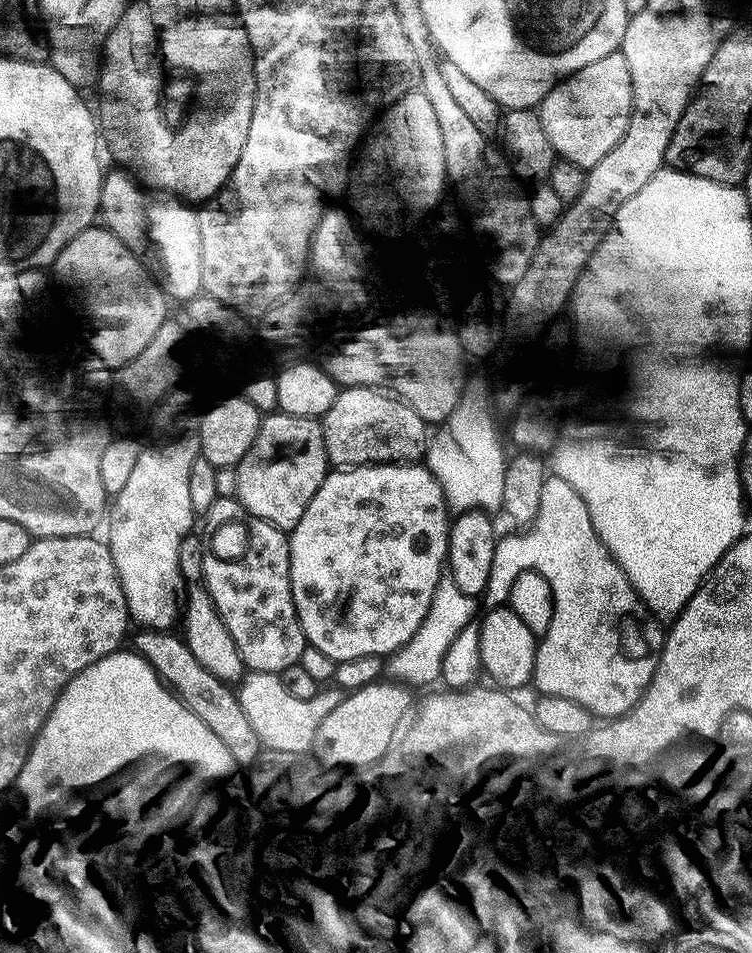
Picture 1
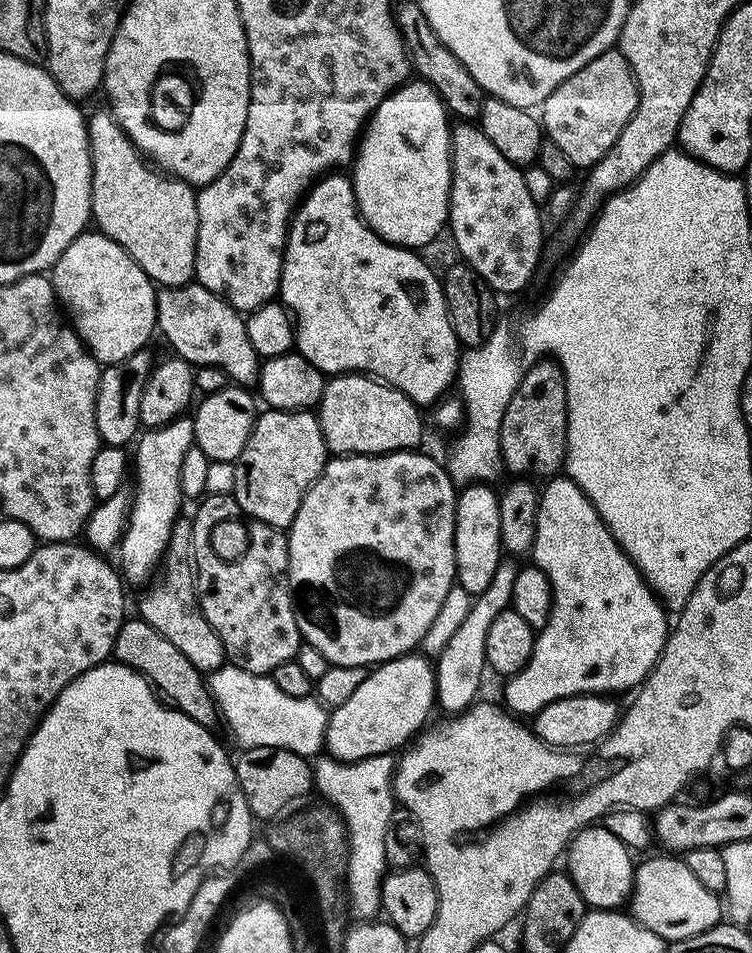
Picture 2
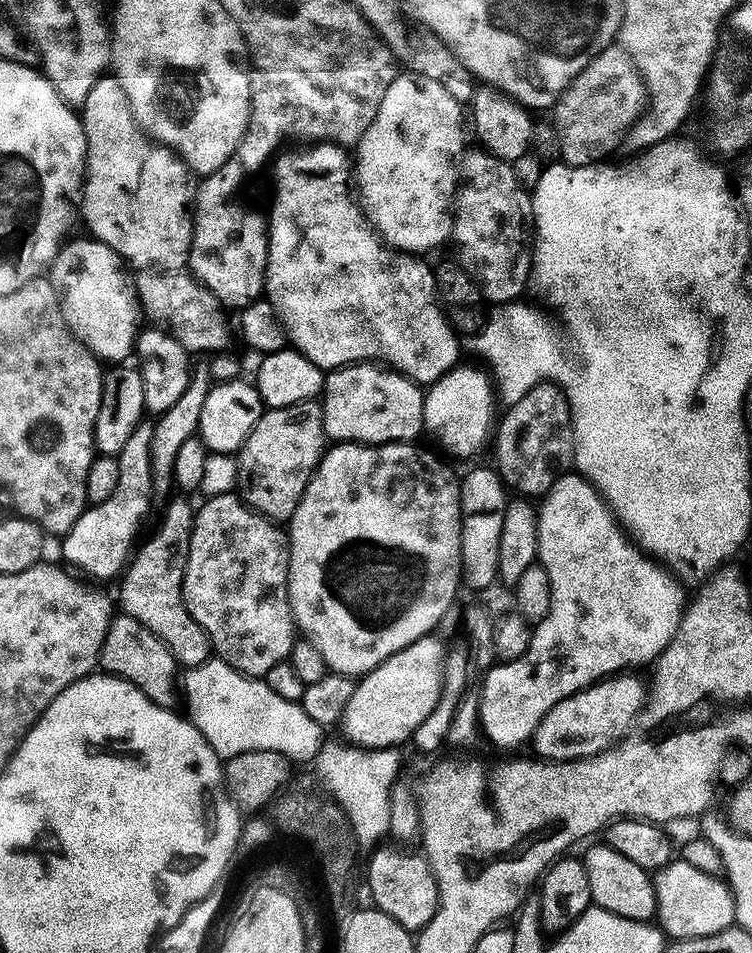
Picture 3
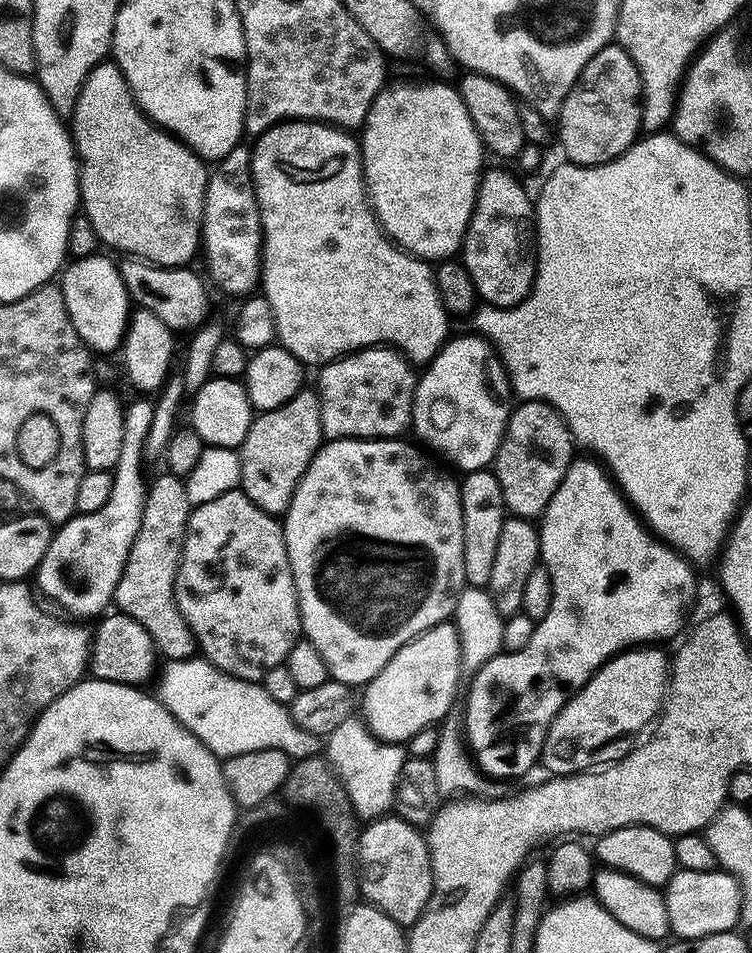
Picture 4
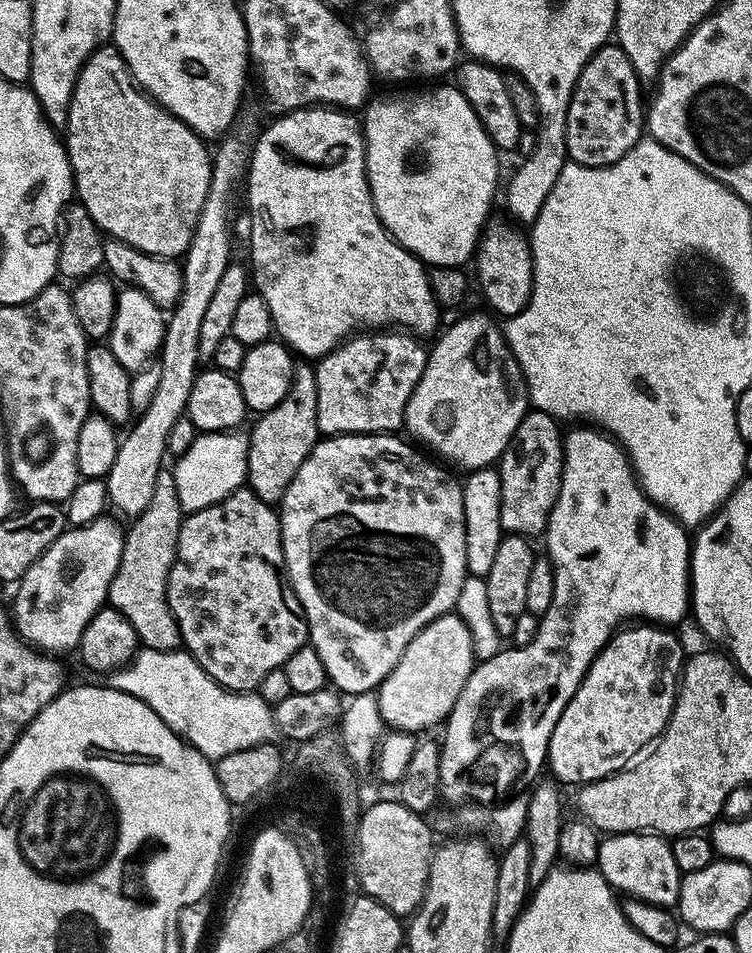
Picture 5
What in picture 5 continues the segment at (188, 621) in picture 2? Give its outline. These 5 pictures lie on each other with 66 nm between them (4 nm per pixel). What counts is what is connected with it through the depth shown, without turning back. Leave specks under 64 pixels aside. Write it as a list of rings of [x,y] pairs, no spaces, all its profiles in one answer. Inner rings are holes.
[[[171,471],[160,473],[154,486],[154,498],[142,515],[135,517],[133,528],[127,529],[122,550],[122,566],[110,586],[111,607],[125,616],[137,632],[139,643],[150,652],[181,651],[184,639],[178,622],[170,610],[168,583],[176,565],[178,538],[182,534],[184,507],[178,498],[178,482]]]

